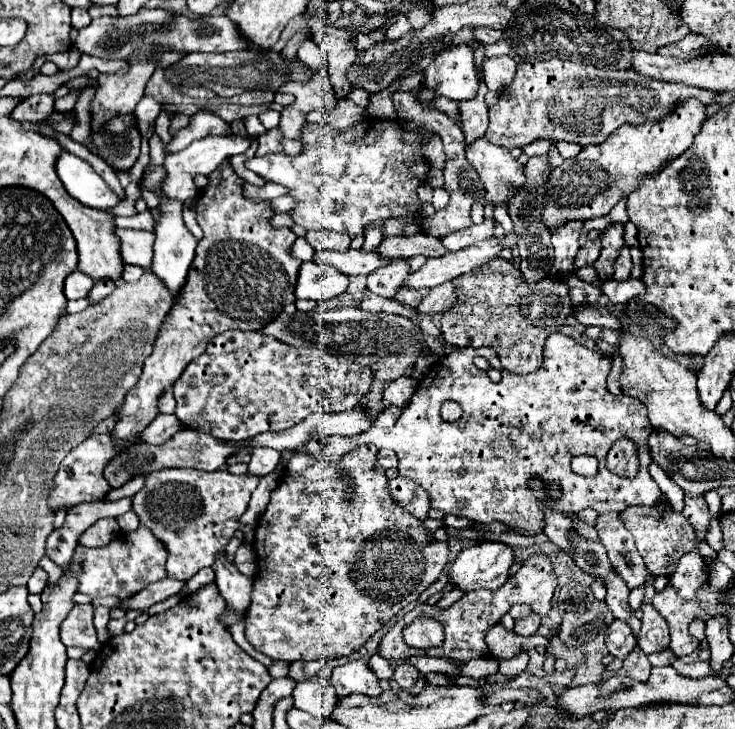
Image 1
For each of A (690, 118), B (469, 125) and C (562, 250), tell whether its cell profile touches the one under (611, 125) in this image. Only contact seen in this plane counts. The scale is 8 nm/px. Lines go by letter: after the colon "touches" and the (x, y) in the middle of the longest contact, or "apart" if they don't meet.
A: touches (646, 121)
B: touches (487, 122)
C: apart

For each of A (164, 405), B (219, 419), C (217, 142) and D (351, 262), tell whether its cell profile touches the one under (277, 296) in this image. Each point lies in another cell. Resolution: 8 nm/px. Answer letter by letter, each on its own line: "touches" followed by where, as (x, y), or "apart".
A: touches (158, 398)
B: touches (209, 344)
C: touches (219, 165)
D: apart

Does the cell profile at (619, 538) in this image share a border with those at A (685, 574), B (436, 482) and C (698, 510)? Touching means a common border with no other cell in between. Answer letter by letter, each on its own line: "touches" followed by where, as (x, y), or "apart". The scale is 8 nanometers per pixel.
A: apart
B: touches (609, 511)
C: apart

